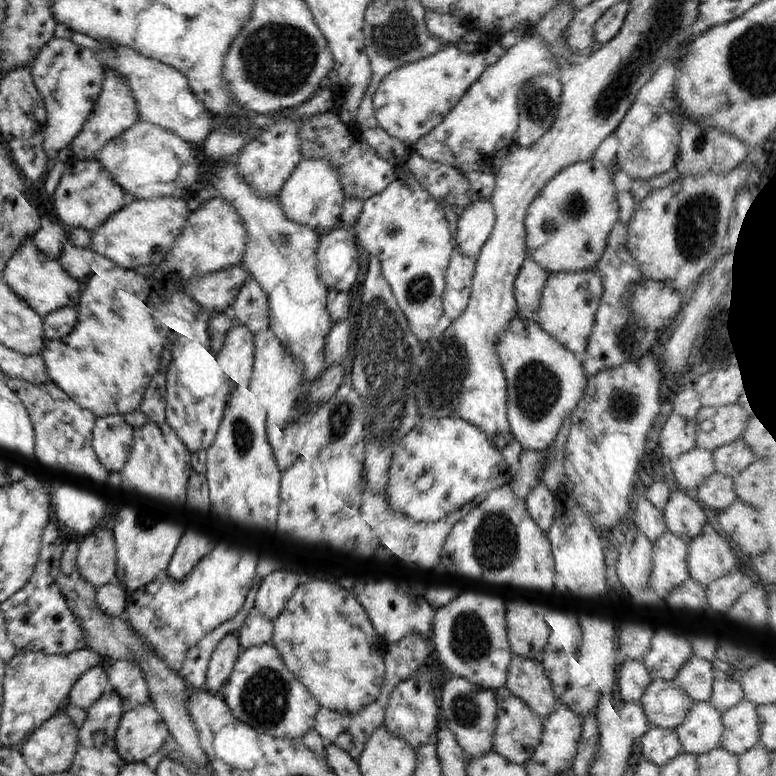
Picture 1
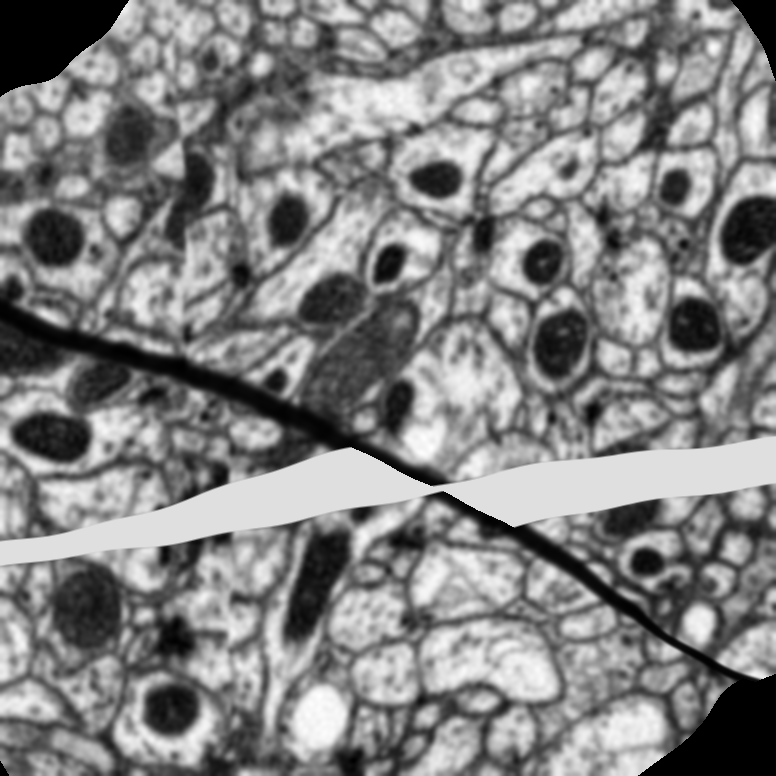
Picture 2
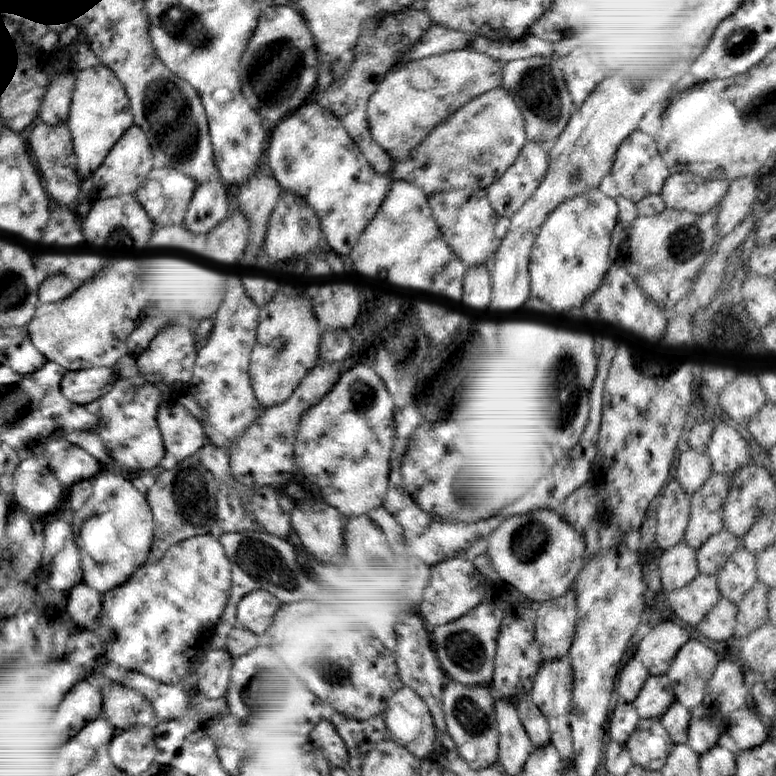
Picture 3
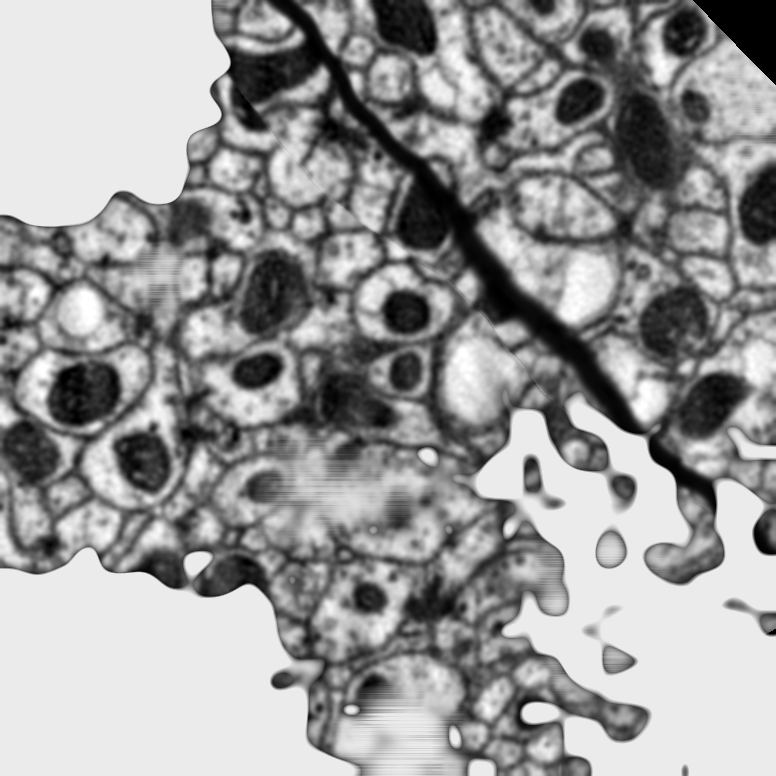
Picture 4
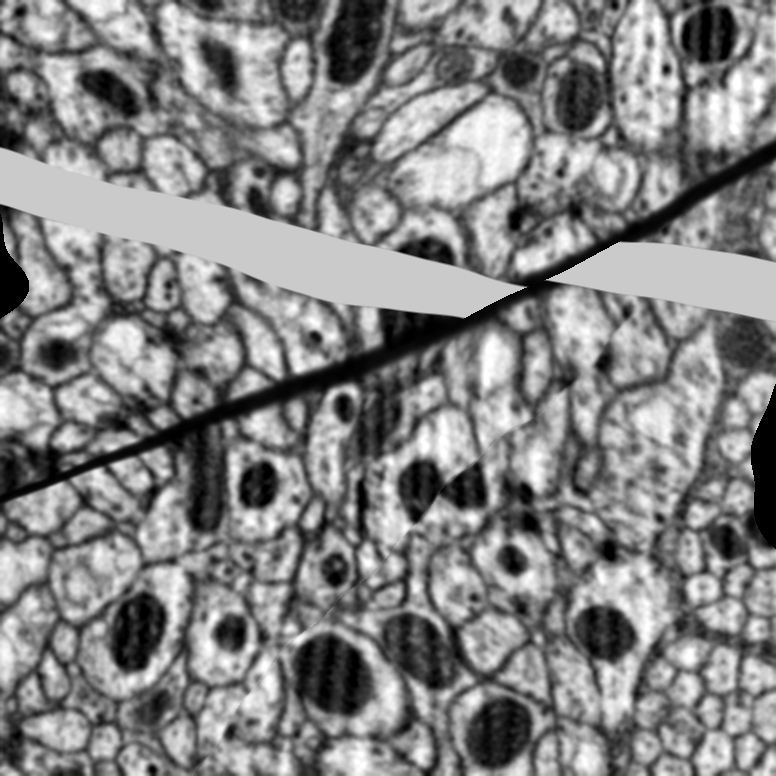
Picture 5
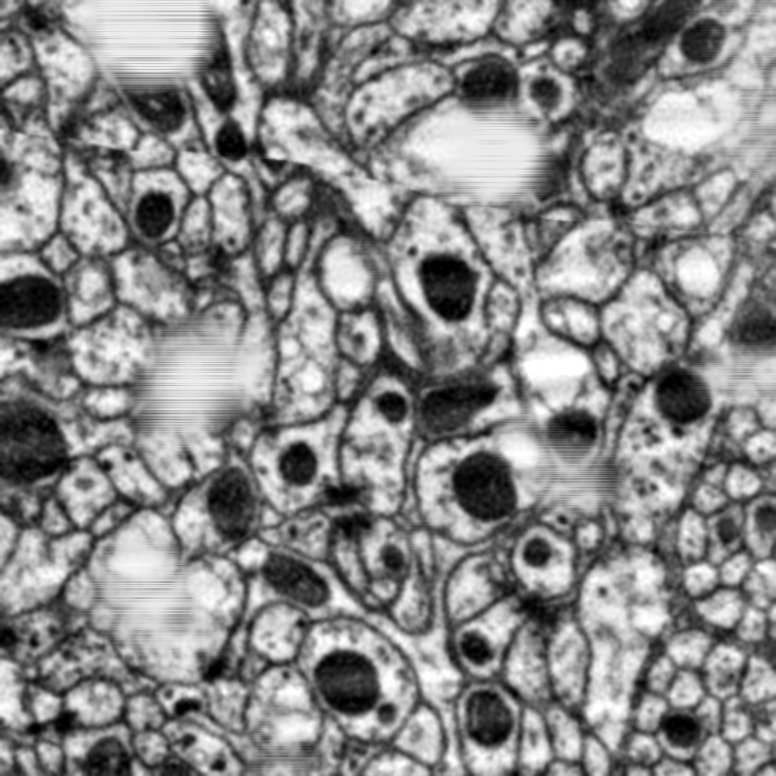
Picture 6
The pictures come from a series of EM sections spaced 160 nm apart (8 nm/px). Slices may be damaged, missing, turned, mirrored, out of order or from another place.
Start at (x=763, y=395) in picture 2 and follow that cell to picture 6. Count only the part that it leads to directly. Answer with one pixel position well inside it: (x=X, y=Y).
(x=153, y=748)

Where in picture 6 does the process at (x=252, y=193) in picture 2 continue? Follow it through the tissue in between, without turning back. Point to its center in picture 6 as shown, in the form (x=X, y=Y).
(x=569, y=402)

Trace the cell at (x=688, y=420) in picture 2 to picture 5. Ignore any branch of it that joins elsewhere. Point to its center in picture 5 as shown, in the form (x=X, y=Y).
(x=191, y=513)

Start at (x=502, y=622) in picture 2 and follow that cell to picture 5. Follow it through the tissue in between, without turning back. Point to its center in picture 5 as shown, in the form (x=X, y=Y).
(x=88, y=402)

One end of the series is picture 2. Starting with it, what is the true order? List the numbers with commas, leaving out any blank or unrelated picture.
2, 1, 3, 6, 5, 4

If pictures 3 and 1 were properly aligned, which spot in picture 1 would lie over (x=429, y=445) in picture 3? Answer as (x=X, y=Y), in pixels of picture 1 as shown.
(x=405, y=455)

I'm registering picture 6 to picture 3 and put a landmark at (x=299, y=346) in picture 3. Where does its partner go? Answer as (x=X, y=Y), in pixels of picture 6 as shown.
(x=325, y=362)

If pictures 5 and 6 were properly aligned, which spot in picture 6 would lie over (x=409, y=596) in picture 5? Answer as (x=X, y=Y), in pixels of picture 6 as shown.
(x=426, y=606)

